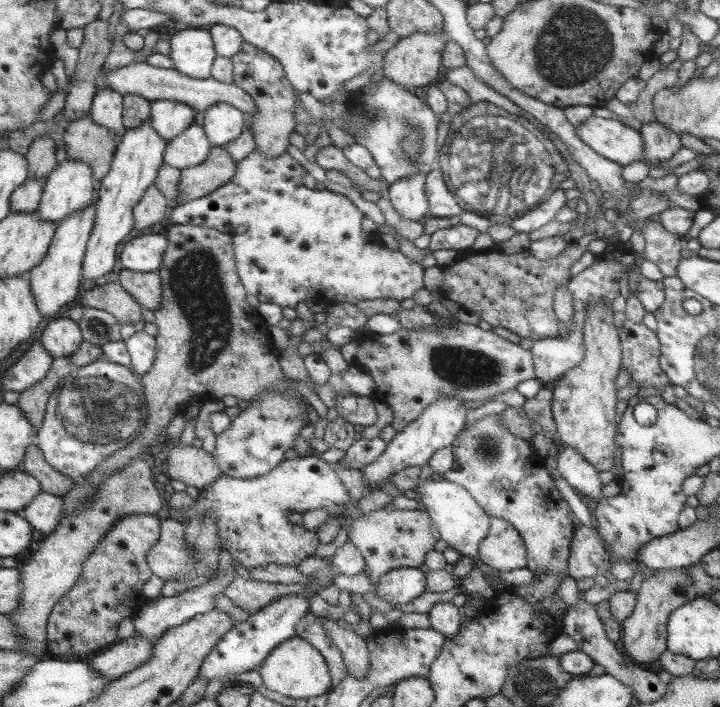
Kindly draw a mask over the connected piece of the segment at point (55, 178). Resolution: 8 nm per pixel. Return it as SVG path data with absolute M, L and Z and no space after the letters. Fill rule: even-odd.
M67 158L58 163L55 169L44 179L45 189L39 207L34 211L35 216L45 221L60 222L67 216L73 215L73 212L87 207L94 198L94 180L93 168L84 161Z

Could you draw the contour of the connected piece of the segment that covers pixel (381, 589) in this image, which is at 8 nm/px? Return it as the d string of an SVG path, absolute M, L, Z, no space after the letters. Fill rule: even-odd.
M395 568L380 576L374 586L375 594L384 602L400 607L412 603L427 590L424 568Z

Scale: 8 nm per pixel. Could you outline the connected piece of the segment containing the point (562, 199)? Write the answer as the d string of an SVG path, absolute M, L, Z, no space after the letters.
M556 188L556 192L544 204L539 204L538 208L531 210L528 214L513 220L510 224L516 232L534 232L542 228L548 222L554 220L556 213L567 202L566 191Z

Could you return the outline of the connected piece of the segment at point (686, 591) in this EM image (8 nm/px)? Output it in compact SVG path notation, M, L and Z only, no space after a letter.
M689 567L660 569L642 581L640 590L635 593L637 602L634 612L621 622L624 650L632 660L652 662L667 651L667 624L672 612L698 596L698 588L687 572Z

